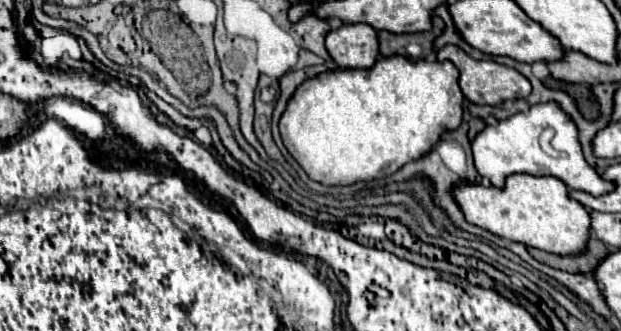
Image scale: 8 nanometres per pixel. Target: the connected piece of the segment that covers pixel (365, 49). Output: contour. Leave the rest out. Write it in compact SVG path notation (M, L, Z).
M344 24L328 32L326 50L340 68L370 68L378 56L376 30L368 24Z

